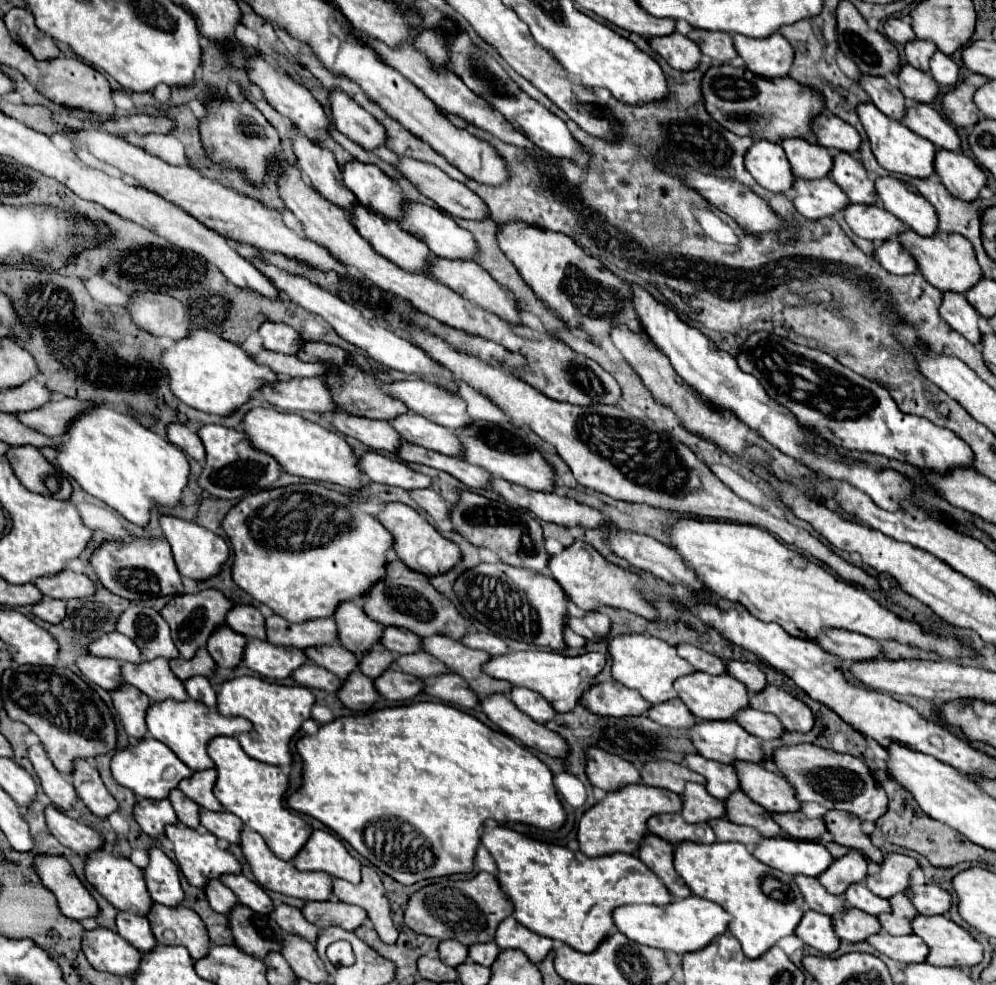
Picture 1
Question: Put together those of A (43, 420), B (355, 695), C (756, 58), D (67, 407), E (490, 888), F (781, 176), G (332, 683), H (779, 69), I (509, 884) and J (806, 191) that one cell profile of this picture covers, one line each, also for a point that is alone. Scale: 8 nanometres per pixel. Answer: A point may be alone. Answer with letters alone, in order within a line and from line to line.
A D
B
C H
E
F
G
I
J

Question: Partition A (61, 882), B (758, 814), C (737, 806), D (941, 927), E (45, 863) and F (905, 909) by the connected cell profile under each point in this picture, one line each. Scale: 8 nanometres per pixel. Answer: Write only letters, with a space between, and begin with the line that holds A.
A E
B C
D
F

